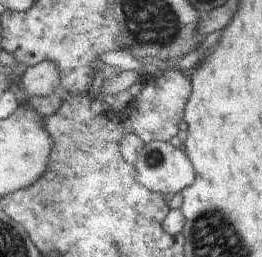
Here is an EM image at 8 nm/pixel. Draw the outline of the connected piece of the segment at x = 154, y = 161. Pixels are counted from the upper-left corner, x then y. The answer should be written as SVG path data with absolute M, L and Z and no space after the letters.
M159 138L146 139L132 165L137 167L137 180L142 182L142 186L146 186L150 192L173 196L196 181L196 168L185 151Z

